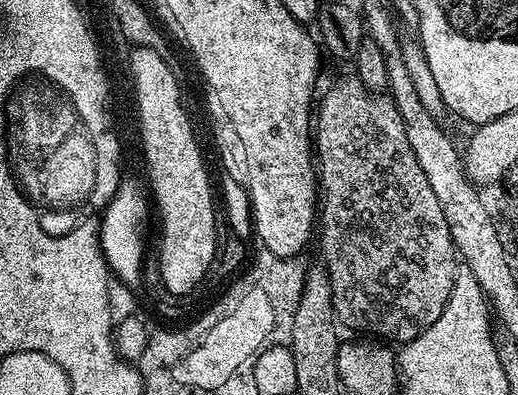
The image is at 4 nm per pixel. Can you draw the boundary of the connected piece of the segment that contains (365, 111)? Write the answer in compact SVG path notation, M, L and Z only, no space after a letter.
M349 78L338 81L324 97L322 96L319 97L318 107L314 112L314 156L318 161L318 184L322 189L322 223L318 228L318 240L320 236L320 248L324 251L322 264L328 269L330 278L332 311L336 313L336 319L343 327L345 324L346 327L353 328L356 334L367 334L372 338L383 338L385 341L397 340L397 345L403 346L418 334L422 334L422 330L438 322L438 314L442 314L450 298L458 267L458 253L452 241L450 226L446 226L446 214L442 214L438 198L430 182L426 182L422 166L418 166L418 158L410 148L410 138L406 138L402 114L398 114L398 106L394 106L391 95L372 92L361 80Z

